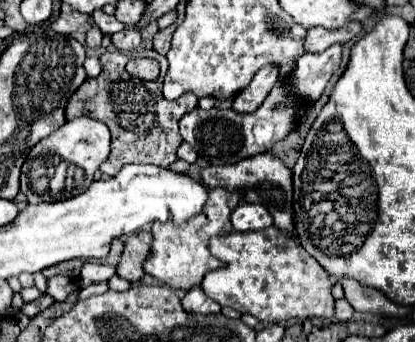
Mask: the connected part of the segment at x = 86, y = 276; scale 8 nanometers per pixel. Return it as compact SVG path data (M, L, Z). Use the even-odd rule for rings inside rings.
M87 263L81 269L81 283L79 285L87 287L87 285L97 283L97 281L107 281L113 275L115 275L115 267L109 267L103 263Z

